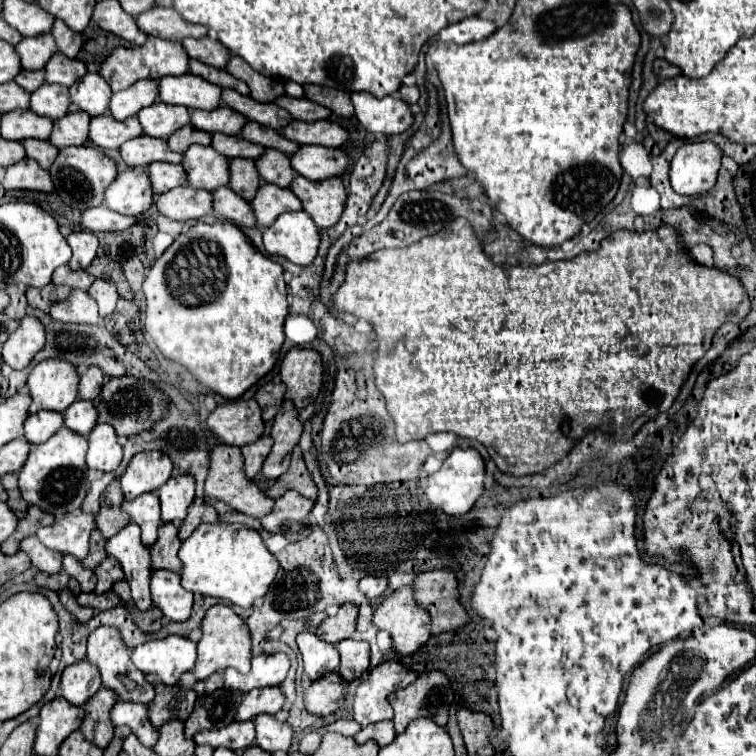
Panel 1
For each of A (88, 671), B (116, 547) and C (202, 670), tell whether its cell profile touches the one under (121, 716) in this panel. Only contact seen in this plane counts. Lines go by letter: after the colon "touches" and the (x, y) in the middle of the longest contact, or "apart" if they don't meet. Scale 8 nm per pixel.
A: apart
B: apart
C: apart

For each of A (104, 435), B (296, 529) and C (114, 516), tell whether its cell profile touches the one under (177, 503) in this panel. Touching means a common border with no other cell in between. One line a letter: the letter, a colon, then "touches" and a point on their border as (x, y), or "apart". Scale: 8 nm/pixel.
A: apart
B: apart
C: apart

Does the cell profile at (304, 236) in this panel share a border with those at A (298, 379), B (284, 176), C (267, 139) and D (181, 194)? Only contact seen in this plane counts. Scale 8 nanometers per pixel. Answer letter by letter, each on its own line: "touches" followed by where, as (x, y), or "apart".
A: apart
B: apart
C: apart
D: apart

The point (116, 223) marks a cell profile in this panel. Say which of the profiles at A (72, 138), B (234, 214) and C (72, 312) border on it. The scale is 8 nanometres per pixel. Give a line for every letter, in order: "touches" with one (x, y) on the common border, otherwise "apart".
A: apart
B: apart
C: apart

